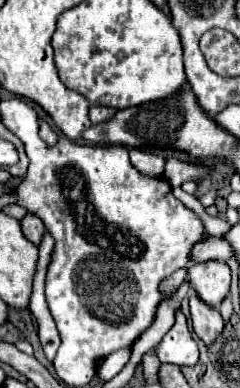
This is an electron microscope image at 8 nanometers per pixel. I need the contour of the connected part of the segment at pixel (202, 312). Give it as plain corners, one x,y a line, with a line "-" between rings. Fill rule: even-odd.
194,292
190,294
190,316
192,316
194,334
206,346
210,346
222,334
224,320
222,320
220,312
212,306
206,306

